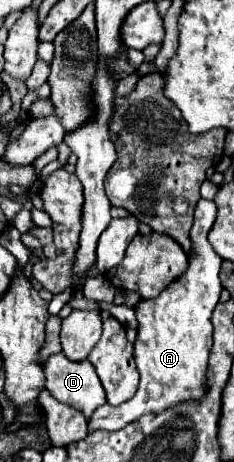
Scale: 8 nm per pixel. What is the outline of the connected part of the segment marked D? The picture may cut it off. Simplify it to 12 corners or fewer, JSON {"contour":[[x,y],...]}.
{"contour":[[52,354],[44,364],[48,392],[86,420],[106,404],[88,360]]}

